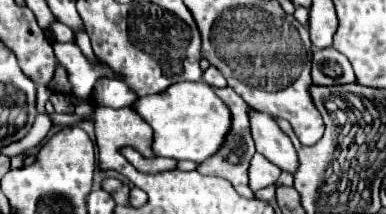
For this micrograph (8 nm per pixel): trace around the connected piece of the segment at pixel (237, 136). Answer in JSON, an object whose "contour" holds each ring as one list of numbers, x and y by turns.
{"contour":[[220,88,216,90,216,94,226,102,226,106,232,110,232,130,228,132,226,136,226,142,222,144,222,148,208,160,204,160,200,166,198,166,198,172,200,174,212,174,212,176,220,176,220,178,226,178,228,182,232,182,234,190,244,196,244,198,252,198,254,192,248,188,248,166,250,166,250,160,254,156,254,140,250,136,250,120,248,120,248,110,250,106,242,102,242,98,230,90,230,88]]}

